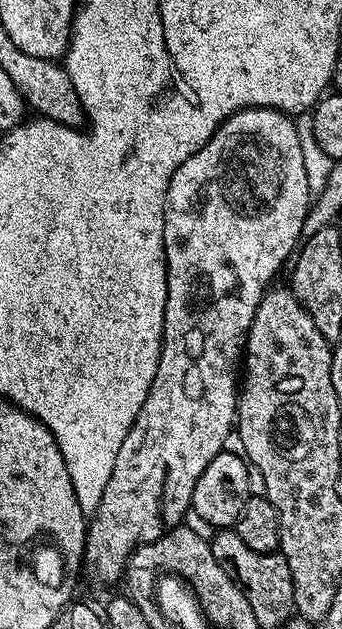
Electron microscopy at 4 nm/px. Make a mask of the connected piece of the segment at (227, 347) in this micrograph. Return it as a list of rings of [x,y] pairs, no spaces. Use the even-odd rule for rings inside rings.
[[[242,109],[234,113],[220,125],[200,147],[180,167],[176,167],[170,186],[166,192],[166,210],[164,211],[164,255],[166,256],[166,306],[164,307],[164,327],[162,328],[162,350],[160,363],[156,367],[156,379],[152,379],[152,387],[148,391],[148,399],[144,399],[144,407],[140,407],[140,415],[136,415],[136,423],[124,435],[124,443],[120,443],[120,455],[116,455],[116,467],[112,467],[112,479],[108,479],[108,487],[104,487],[104,497],[100,499],[100,507],[89,518],[86,530],[86,555],[84,565],[91,569],[102,581],[123,580],[126,564],[139,545],[147,545],[149,541],[160,539],[170,529],[176,529],[183,524],[182,517],[191,508],[192,491],[196,487],[196,479],[212,463],[217,453],[223,452],[226,436],[231,436],[236,425],[238,412],[238,395],[240,392],[240,362],[244,357],[246,333],[254,322],[258,305],[267,289],[271,288],[274,276],[282,269],[286,260],[289,262],[295,256],[300,242],[303,240],[302,228],[305,217],[309,215],[312,194],[309,191],[307,172],[304,171],[303,152],[297,139],[295,122],[285,113],[277,109]]]

